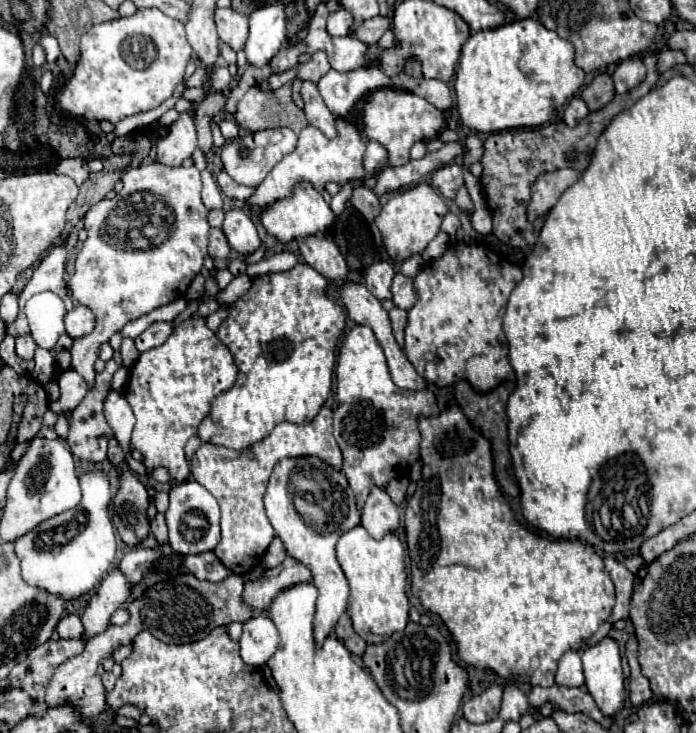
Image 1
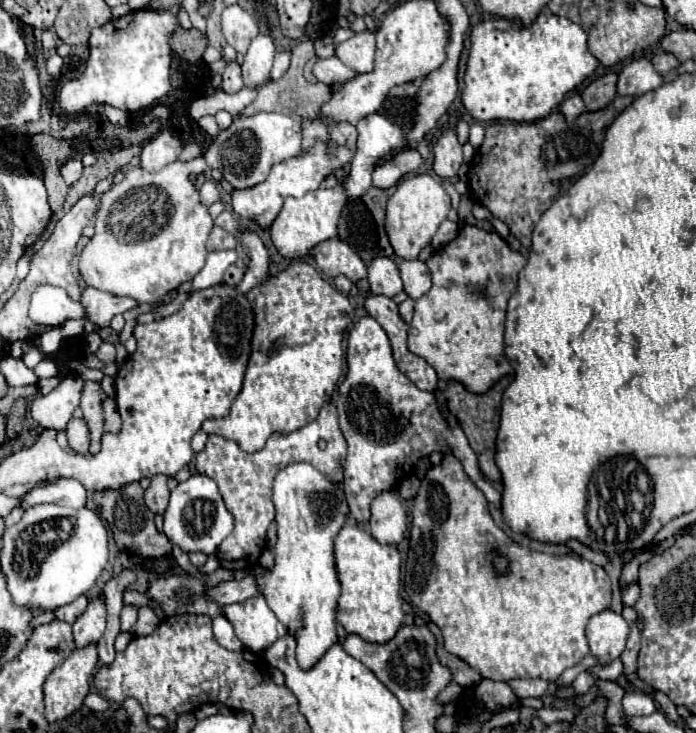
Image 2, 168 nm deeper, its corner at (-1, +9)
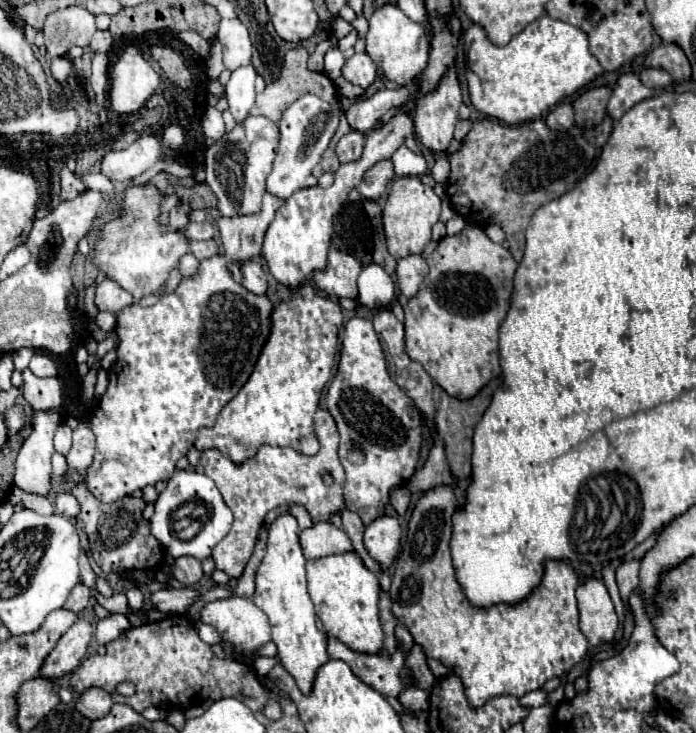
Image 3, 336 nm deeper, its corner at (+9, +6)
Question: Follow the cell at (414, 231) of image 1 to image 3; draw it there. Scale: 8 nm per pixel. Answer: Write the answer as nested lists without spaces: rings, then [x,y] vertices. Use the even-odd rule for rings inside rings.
[[[397,177],[391,185],[391,193],[383,207],[383,227],[389,253],[395,259],[421,253],[431,241],[431,227],[439,221],[441,199],[429,185],[423,185],[419,177]]]

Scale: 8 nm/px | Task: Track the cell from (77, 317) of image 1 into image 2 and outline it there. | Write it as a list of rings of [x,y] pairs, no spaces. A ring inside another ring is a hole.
[[[87,288],[81,294],[81,306],[85,308],[85,318],[97,324],[99,328],[109,328],[111,318],[115,314],[123,314],[125,310],[137,306],[133,298],[119,298],[95,288]]]

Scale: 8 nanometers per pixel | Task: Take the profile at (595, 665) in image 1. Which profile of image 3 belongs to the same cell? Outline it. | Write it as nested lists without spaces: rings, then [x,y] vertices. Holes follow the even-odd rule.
[[[579,573],[577,587],[581,631],[589,643],[607,643],[617,631],[617,613],[603,579]]]

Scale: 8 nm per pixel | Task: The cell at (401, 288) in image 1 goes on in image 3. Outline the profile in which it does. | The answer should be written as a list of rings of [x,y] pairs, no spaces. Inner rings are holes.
[[[409,255],[397,261],[397,285],[403,295],[413,297],[419,291],[419,283],[429,273],[427,261],[423,255]]]

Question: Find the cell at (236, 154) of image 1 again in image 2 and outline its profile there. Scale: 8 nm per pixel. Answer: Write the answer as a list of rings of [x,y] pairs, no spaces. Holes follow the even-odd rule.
[[[259,112],[255,116],[241,116],[227,130],[221,130],[209,150],[205,152],[205,160],[211,168],[223,172],[223,178],[233,188],[251,188],[263,182],[275,162],[287,160],[301,152],[301,122],[285,114],[269,114]]]

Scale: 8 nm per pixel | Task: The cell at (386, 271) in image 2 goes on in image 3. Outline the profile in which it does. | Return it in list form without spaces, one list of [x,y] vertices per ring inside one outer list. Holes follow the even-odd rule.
[[[369,265],[357,279],[359,303],[371,311],[385,309],[395,299],[395,283],[379,265]]]

